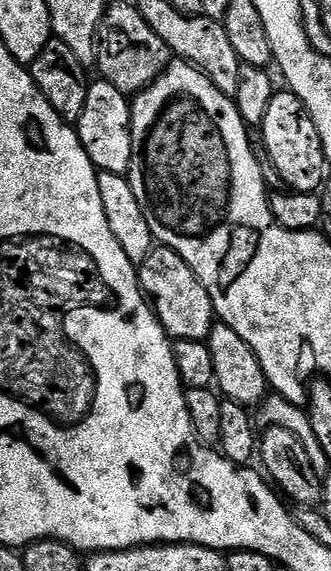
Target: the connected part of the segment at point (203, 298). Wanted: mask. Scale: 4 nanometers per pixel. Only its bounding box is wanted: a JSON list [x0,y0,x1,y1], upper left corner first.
[137,245,217,341]

